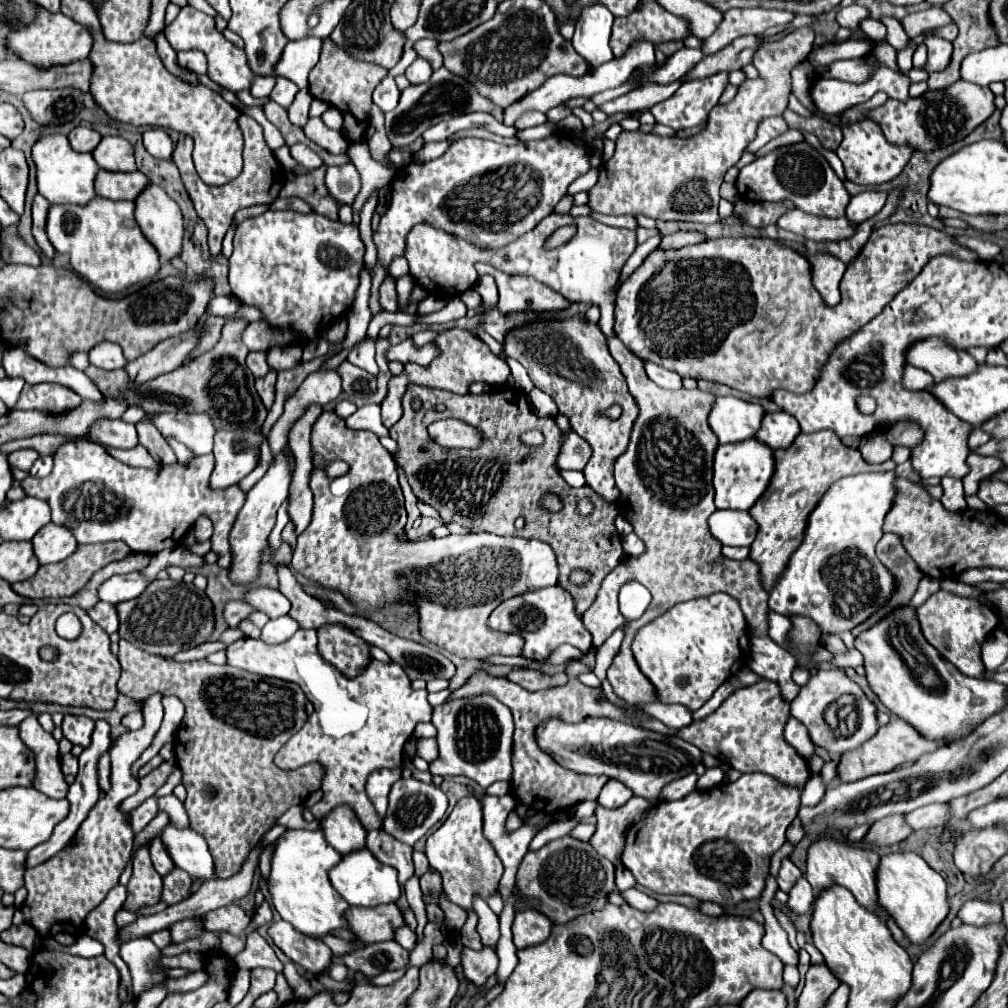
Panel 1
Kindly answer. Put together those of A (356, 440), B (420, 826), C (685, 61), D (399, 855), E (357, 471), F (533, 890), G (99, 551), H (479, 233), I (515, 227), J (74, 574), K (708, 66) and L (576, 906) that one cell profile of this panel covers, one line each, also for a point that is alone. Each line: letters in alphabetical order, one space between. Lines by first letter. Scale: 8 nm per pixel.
A E
B
C
D
F L
G J
H I
K

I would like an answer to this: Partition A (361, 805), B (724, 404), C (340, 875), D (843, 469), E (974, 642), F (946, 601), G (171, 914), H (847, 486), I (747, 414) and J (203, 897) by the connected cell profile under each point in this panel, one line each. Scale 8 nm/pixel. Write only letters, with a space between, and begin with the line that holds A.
A
B I
C
D
E F
G J
H

